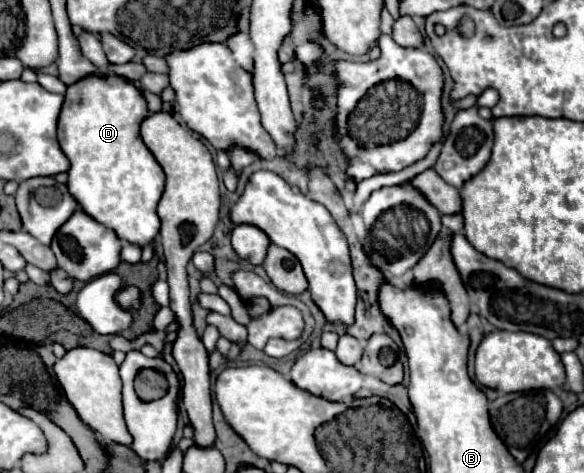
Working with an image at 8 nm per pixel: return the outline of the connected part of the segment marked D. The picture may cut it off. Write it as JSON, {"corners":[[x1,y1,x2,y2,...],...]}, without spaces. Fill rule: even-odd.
{"corners":[[87,76,67,88,57,126,61,150,71,162,69,194,85,214,113,228,121,240,141,248,159,234,157,204,165,188,165,174,139,136,139,124,145,116,147,102,127,78]]}

